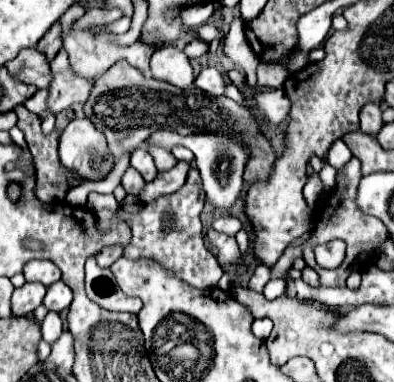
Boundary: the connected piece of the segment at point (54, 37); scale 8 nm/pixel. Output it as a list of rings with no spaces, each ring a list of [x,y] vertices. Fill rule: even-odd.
[[[54,23],[54,25],[50,27],[50,31],[40,39],[40,43],[38,43],[36,49],[38,49],[40,53],[44,53],[48,61],[52,61],[52,59],[56,57],[56,53],[60,51],[60,47],[62,47],[62,39],[60,39],[60,23]]]

